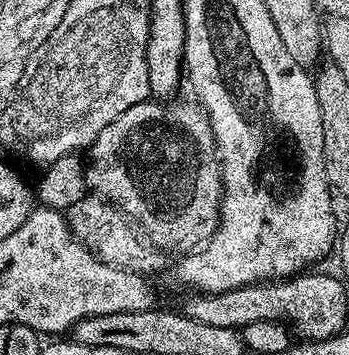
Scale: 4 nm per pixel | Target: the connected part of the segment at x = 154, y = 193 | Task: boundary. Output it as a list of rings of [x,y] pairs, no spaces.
[[[160,100],[139,102],[126,108],[118,120],[110,120],[87,151],[86,177],[93,191],[116,190],[118,206],[127,206],[127,210],[136,214],[151,230],[156,242],[165,245],[204,244],[220,225],[220,197],[224,194],[220,155],[216,152],[210,120],[199,105],[192,100],[176,101],[167,104]]]

